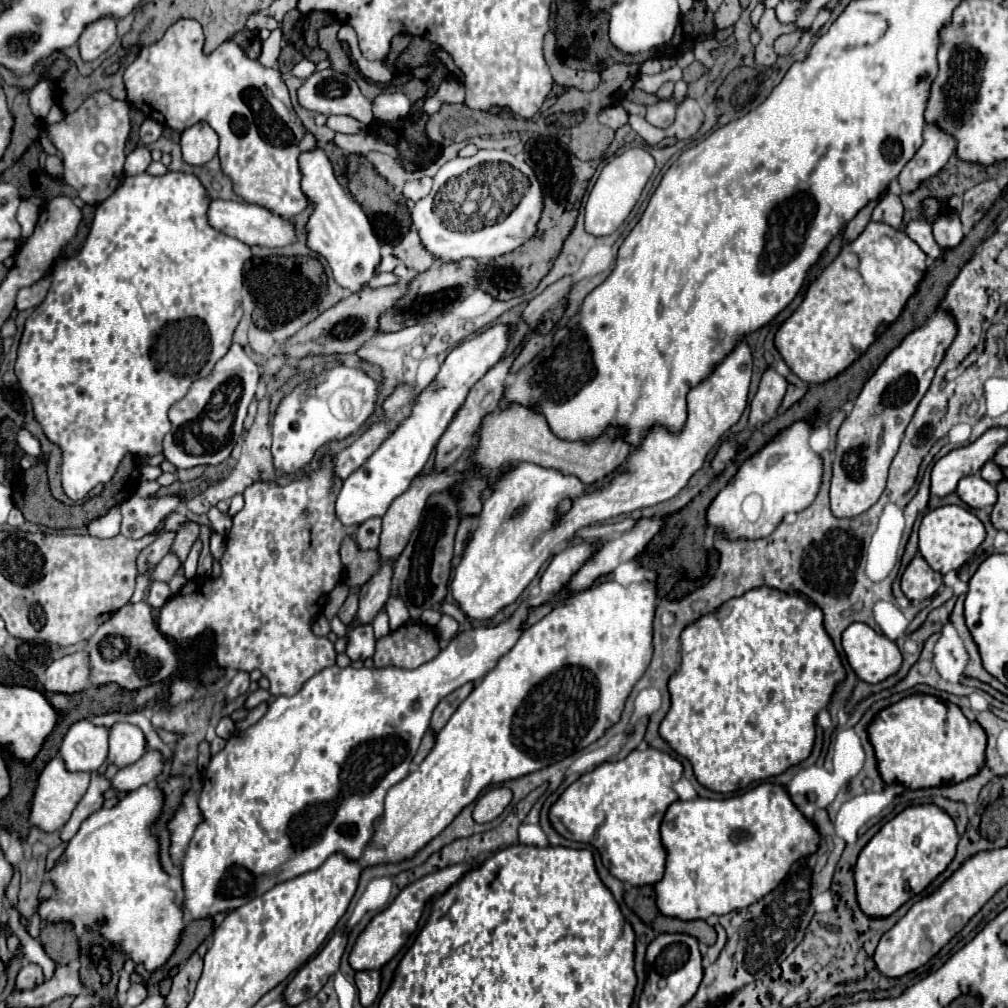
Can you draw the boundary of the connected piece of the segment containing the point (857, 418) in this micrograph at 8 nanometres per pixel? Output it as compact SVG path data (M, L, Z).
M936 311L930 319L928 327L912 331L876 369L876 373L864 383L856 405L852 413L844 419L840 431L838 431L838 445L836 445L836 459L834 459L834 475L832 475L832 487L830 487L830 505L834 517L856 517L870 509L882 495L886 487L886 477L890 463L898 451L898 445L904 437L904 429L908 427L920 399L928 391L934 371L944 359L946 349L956 337L956 323L948 311Z

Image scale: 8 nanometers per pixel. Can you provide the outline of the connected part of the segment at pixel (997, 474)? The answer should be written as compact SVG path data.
M986 461L984 467L980 469L980 477L992 485L996 485L1002 479L1002 469L994 461Z

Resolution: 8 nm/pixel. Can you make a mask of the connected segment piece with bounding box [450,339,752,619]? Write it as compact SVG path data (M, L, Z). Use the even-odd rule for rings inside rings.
M740 339L736 343L736 347L712 369L712 373L702 383L698 383L696 387L690 389L690 393L688 393L688 419L686 419L682 431L670 433L664 427L648 429L642 437L642 443L630 451L626 461L620 465L618 473L604 487L590 487L590 485L584 485L576 475L564 475L558 469L540 467L540 465L524 463L524 461L516 463L508 471L502 471L498 481L492 485L490 495L486 495L486 499L484 499L484 507L480 513L482 519L478 519L478 527L472 533L472 539L464 551L460 565L456 567L456 575L454 575L454 581L450 585L450 591L456 597L456 601L460 603L460 609L470 619L492 619L500 609L514 603L522 595L526 585L536 577L538 569L548 559L550 551L556 545L560 545L562 541L570 539L578 529L584 529L596 521L606 521L606 519L618 517L622 513L630 513L630 511L672 499L688 483L688 479L704 465L706 455L718 443L718 439L744 413L744 409L748 405L750 375L752 375L750 347L748 347L746 339ZM564 499L570 499L572 507L568 513L564 513L558 519L558 505ZM522 505L526 507L526 511L522 515L518 515L518 519L510 517L510 511L514 511L514 507L522 507Z

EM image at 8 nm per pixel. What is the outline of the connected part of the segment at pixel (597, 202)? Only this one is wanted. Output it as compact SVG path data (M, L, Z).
M628 147L610 159L604 169L600 171L594 187L588 193L586 205L584 205L584 227L594 237L612 235L630 215L636 201L642 195L642 189L646 187L652 171L654 171L654 157L640 147Z

